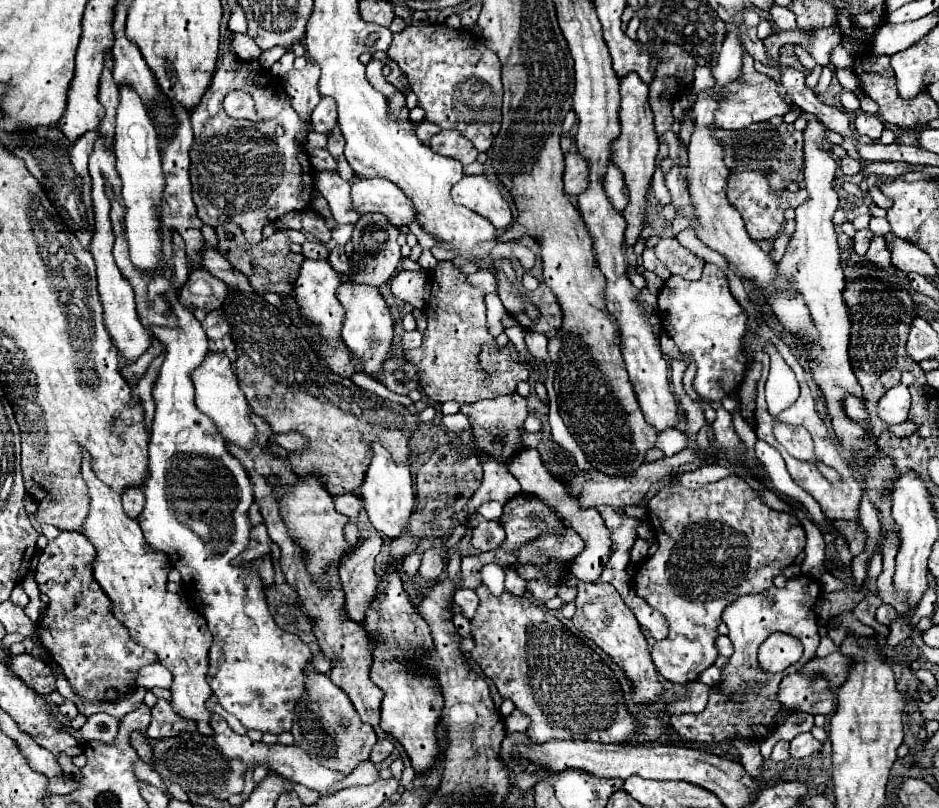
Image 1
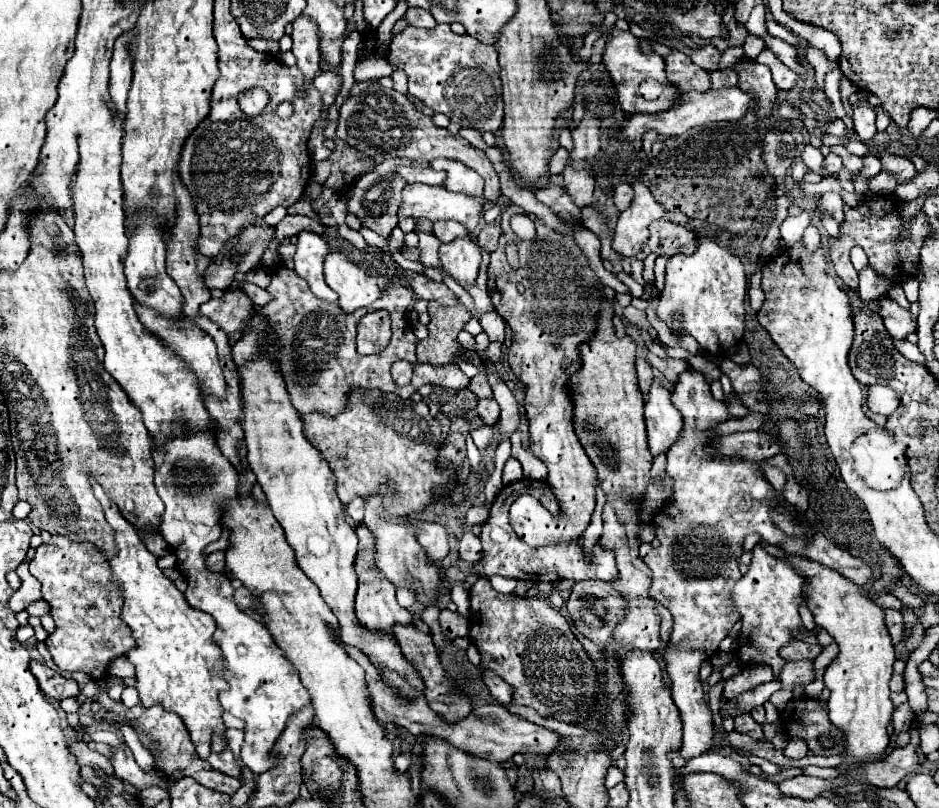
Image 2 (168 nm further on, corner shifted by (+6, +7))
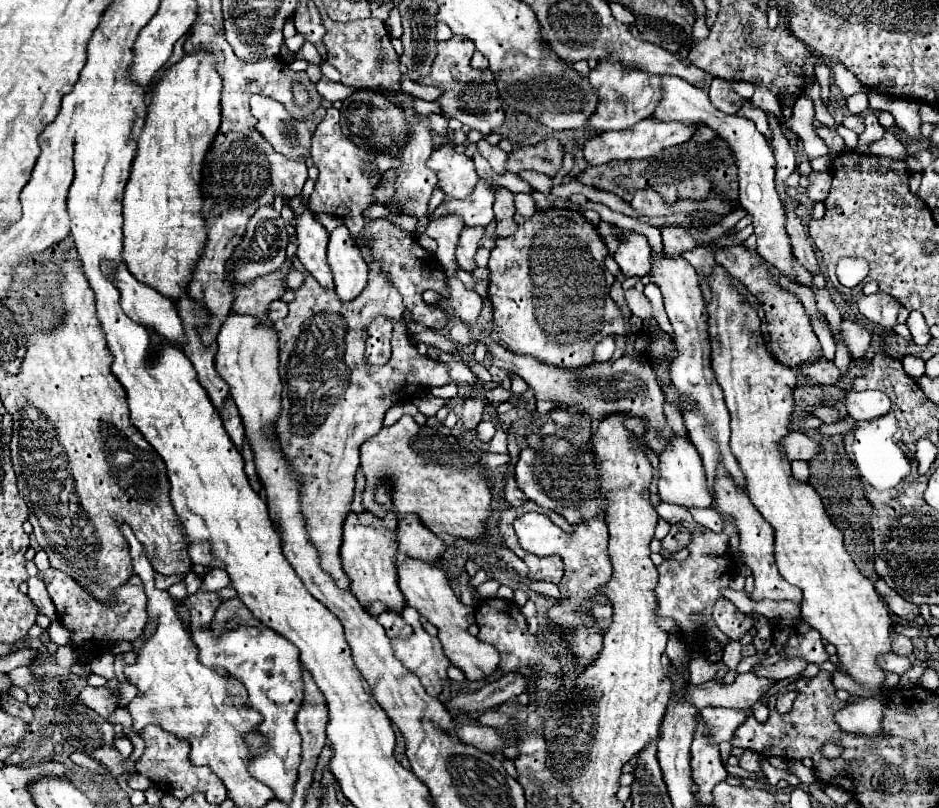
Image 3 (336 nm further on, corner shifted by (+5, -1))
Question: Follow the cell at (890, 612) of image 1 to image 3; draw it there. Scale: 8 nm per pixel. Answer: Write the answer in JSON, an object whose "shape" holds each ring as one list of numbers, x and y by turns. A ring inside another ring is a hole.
{"shape":[[891,633,891,651,893,653,897,653,897,655,911,655,913,653,913,645,911,645,911,641,907,639,907,637,903,637,903,635,899,635,899,633]]}

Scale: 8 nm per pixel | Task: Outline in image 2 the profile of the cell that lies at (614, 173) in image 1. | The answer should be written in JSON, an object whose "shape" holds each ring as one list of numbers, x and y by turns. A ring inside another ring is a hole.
{"shape":[[618,183,618,185,614,187,612,199,614,199,616,207,618,207,620,211,624,211,624,209,630,205,630,201,632,201,632,187,628,187,628,183]]}

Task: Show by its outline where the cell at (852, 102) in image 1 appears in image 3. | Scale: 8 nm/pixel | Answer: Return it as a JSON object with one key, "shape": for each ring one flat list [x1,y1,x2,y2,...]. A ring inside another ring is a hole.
{"shape":[[857,93,857,95,851,95,847,99,847,109,851,113,859,113,863,115,867,109,869,109,869,103,867,103,867,95,865,93]]}

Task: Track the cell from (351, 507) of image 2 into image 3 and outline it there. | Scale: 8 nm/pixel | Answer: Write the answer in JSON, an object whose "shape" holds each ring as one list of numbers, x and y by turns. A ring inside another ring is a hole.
{"shape":[[405,515,399,521,397,539,399,553,427,563,437,561,445,551,445,543,435,533,431,533,417,515]]}

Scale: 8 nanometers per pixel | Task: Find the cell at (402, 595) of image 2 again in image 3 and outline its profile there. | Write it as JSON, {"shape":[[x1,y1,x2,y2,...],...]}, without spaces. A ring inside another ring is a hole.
{"shape":[[405,607,403,617,413,627,413,635,391,639,393,655,421,679,425,691,433,697,439,697,443,683,447,679,449,659,445,657,437,637,429,635,419,621,419,613,411,607]]}

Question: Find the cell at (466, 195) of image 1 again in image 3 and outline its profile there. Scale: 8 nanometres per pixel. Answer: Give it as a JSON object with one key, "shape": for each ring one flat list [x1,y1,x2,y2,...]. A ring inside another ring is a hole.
{"shape":[[451,133,449,143,441,145,439,149,431,153,427,167,437,173,439,177,437,185,441,187,441,191,453,199,469,197,473,193,473,187,479,181,473,159,455,149,453,133]]}

